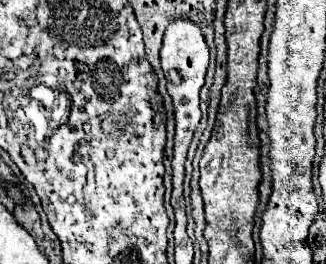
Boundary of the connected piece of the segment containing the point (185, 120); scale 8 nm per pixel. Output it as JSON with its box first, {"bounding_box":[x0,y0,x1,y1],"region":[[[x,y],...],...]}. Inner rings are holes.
{"bounding_box":[160,18,210,224],"region":[[[178,18],[176,22],[170,22],[170,26],[164,32],[162,48],[160,48],[160,66],[166,76],[166,88],[168,94],[172,96],[174,104],[174,118],[176,118],[176,136],[174,136],[174,156],[172,156],[172,206],[180,224],[180,218],[184,216],[184,200],[182,200],[182,180],[184,180],[184,162],[186,162],[186,152],[192,142],[194,130],[198,128],[200,122],[200,88],[204,84],[206,68],[208,68],[210,56],[208,56],[208,46],[204,42],[202,30],[192,22]]]}

